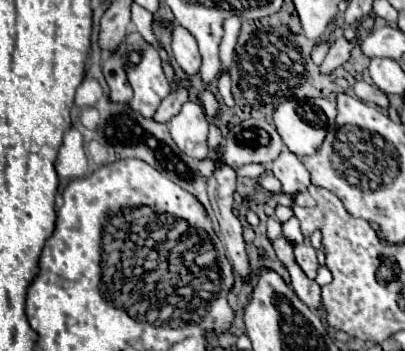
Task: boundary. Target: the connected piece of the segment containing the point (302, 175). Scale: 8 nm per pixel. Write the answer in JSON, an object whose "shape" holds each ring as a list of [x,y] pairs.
{"shape":[[[282,149],[278,159],[272,163],[272,173],[280,179],[284,191],[290,195],[306,191],[310,185],[308,169],[304,169],[300,159],[288,149]]]}

